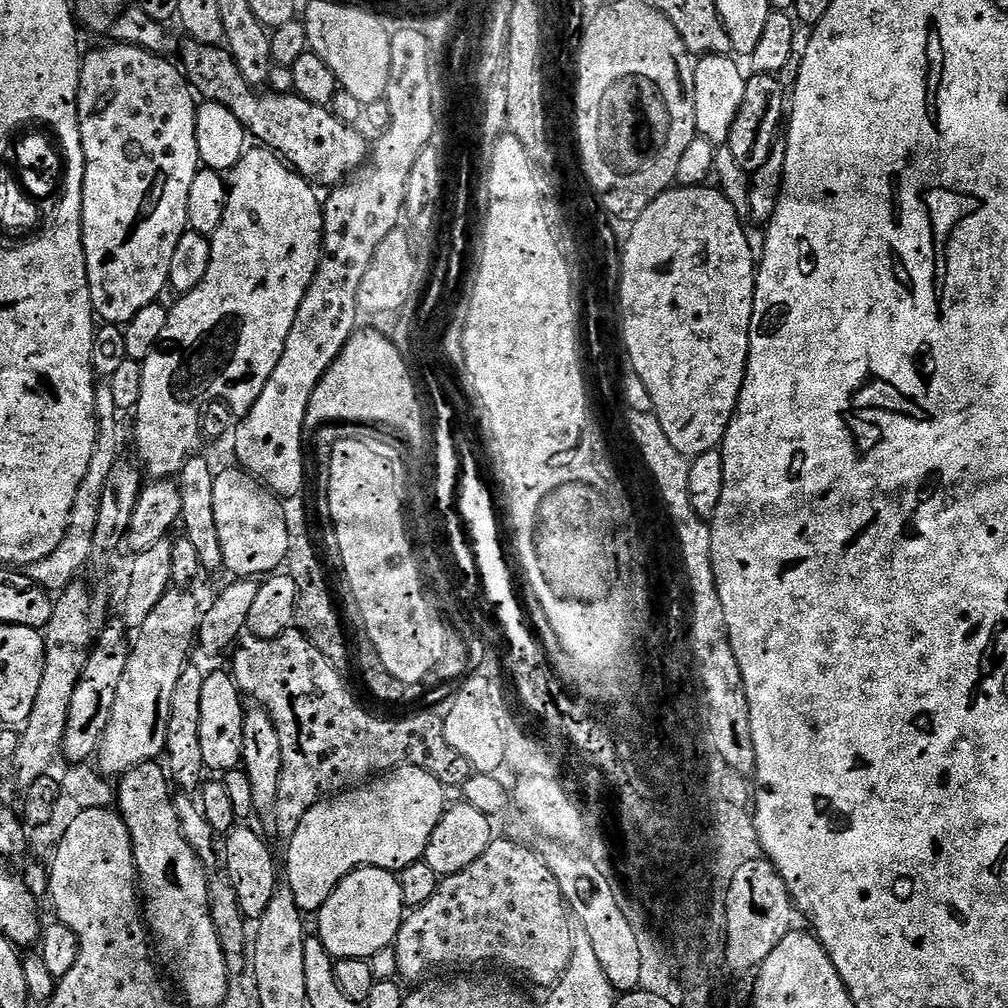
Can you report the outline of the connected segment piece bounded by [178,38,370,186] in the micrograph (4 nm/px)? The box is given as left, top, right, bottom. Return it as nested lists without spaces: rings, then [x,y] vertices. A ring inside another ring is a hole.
[[[185,39],[185,44],[180,48],[179,67],[184,73],[185,80],[194,89],[197,97],[205,101],[226,106],[242,122],[245,133],[257,136],[261,145],[267,146],[283,158],[295,171],[299,172],[305,180],[313,185],[328,184],[335,186],[343,184],[345,179],[360,171],[364,167],[370,156],[369,141],[364,141],[364,136],[353,125],[343,124],[323,104],[311,104],[306,102],[301,96],[295,94],[284,95],[271,90],[265,92],[255,92],[248,83],[249,77],[244,76],[234,62],[234,58],[229,54],[227,47],[220,44],[199,44],[194,39]]]

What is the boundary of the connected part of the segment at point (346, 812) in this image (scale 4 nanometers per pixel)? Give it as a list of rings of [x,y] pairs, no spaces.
[[[402,766],[394,768],[391,772],[385,772],[355,788],[349,788],[343,792],[338,792],[334,796],[329,796],[318,801],[313,808],[306,810],[306,814],[302,818],[302,822],[298,822],[298,830],[294,830],[294,834],[286,841],[288,848],[288,861],[283,861],[282,872],[286,875],[286,883],[290,886],[290,890],[294,890],[294,902],[305,914],[319,913],[320,907],[326,902],[326,898],[330,898],[330,894],[334,894],[334,890],[338,886],[338,882],[342,882],[342,878],[346,878],[346,874],[350,874],[356,868],[384,868],[388,872],[399,873],[401,868],[410,866],[414,862],[424,859],[424,851],[430,842],[430,834],[434,834],[434,826],[438,826],[438,822],[444,817],[444,809],[446,801],[444,801],[446,789],[444,785],[438,782],[438,778],[434,778],[434,774],[426,774],[426,770],[422,770],[418,766]]]

